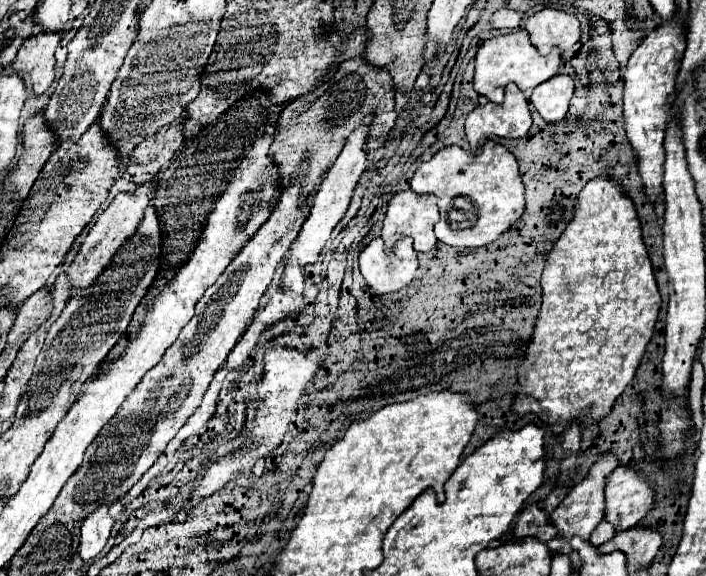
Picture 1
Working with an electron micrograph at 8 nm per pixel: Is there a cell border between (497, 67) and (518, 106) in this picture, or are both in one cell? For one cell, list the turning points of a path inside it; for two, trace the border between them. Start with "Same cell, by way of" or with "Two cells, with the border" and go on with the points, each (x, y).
Two cells, with the border (489, 102), (494, 102), (497, 104), (503, 103), (505, 99), (506, 87), (511, 82), (515, 83), (524, 92)

